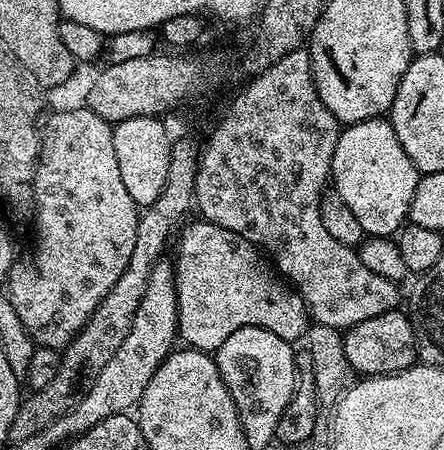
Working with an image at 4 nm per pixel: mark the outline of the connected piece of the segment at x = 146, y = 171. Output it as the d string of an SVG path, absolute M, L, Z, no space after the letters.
M159 117L155 118L131 118L130 120L122 120L115 123L112 127L112 135L114 136L114 153L118 159L118 169L122 171L122 181L126 184L126 192L130 192L130 196L136 201L137 207L147 208L153 206L158 200L158 196L162 196L162 188L166 188L166 172L170 172L170 156L172 155L173 135L168 135L168 130L163 126Z

